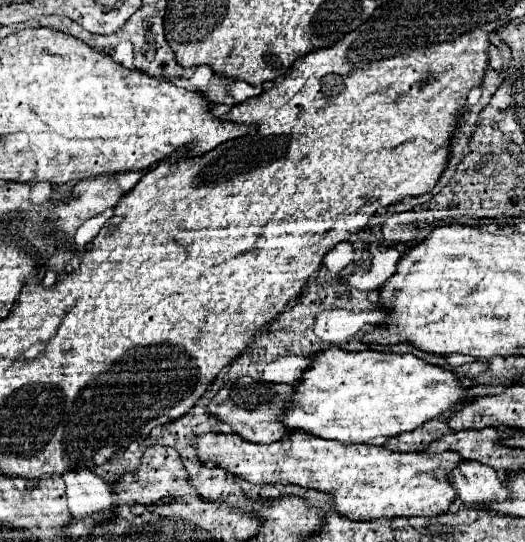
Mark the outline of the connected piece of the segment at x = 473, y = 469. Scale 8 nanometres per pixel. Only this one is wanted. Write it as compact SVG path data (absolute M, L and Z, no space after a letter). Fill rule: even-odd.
M462 460L452 472L450 472L450 484L454 486L458 498L466 506L480 508L484 504L500 502L506 496L506 488L502 486L502 480L498 478L496 470L480 464L480 462L468 462Z

